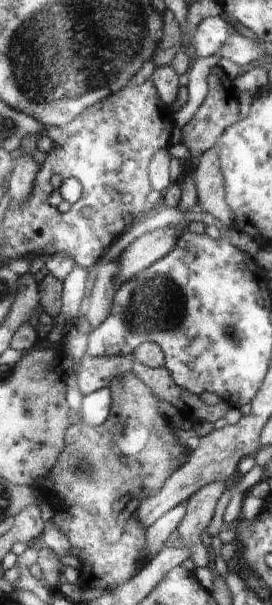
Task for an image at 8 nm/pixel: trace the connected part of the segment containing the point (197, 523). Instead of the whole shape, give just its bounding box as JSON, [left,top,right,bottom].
[178,480,225,567]

